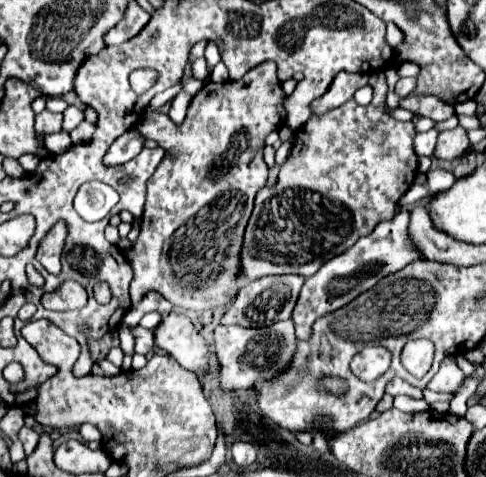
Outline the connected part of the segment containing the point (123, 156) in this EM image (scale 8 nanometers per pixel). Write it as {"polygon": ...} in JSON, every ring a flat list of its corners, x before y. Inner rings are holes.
{"polygon":[[127,130,123,136,119,136,103,156,105,166,121,166,135,158,143,148,143,136,139,130]]}

